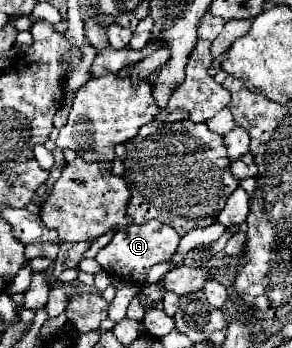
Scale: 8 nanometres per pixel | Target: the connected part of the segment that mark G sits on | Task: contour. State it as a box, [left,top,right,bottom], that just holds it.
[98,219,178,283]

